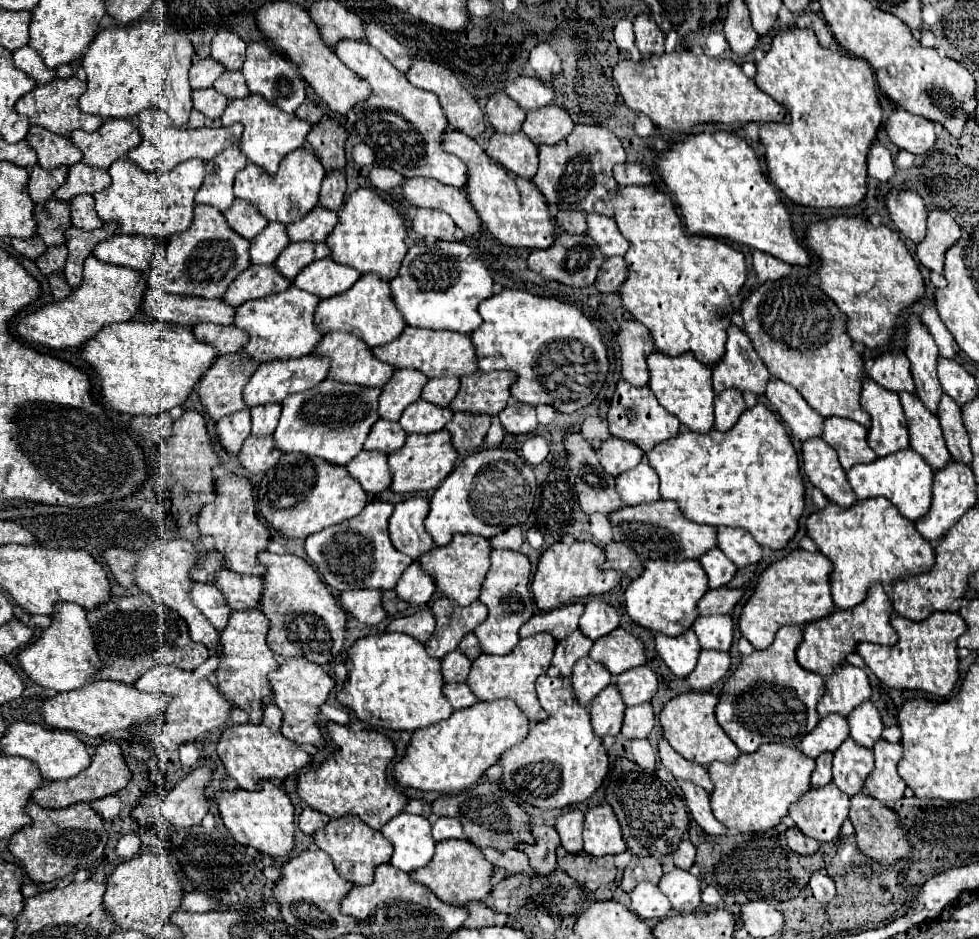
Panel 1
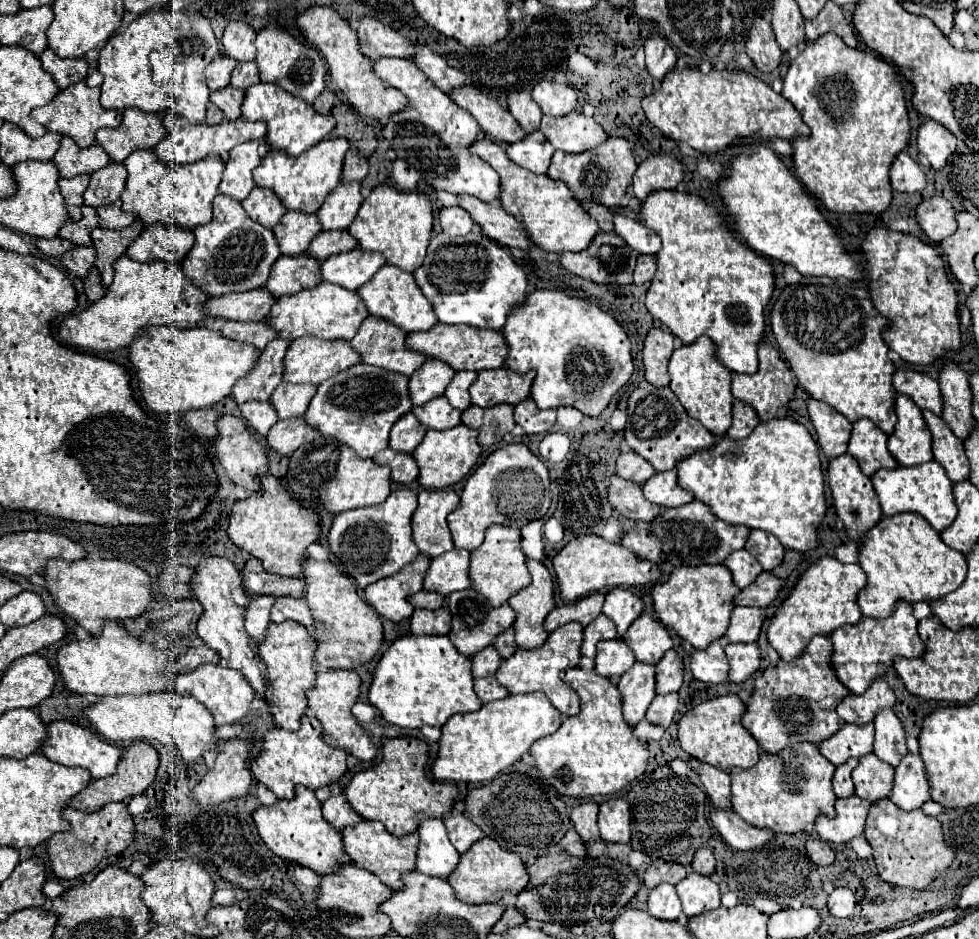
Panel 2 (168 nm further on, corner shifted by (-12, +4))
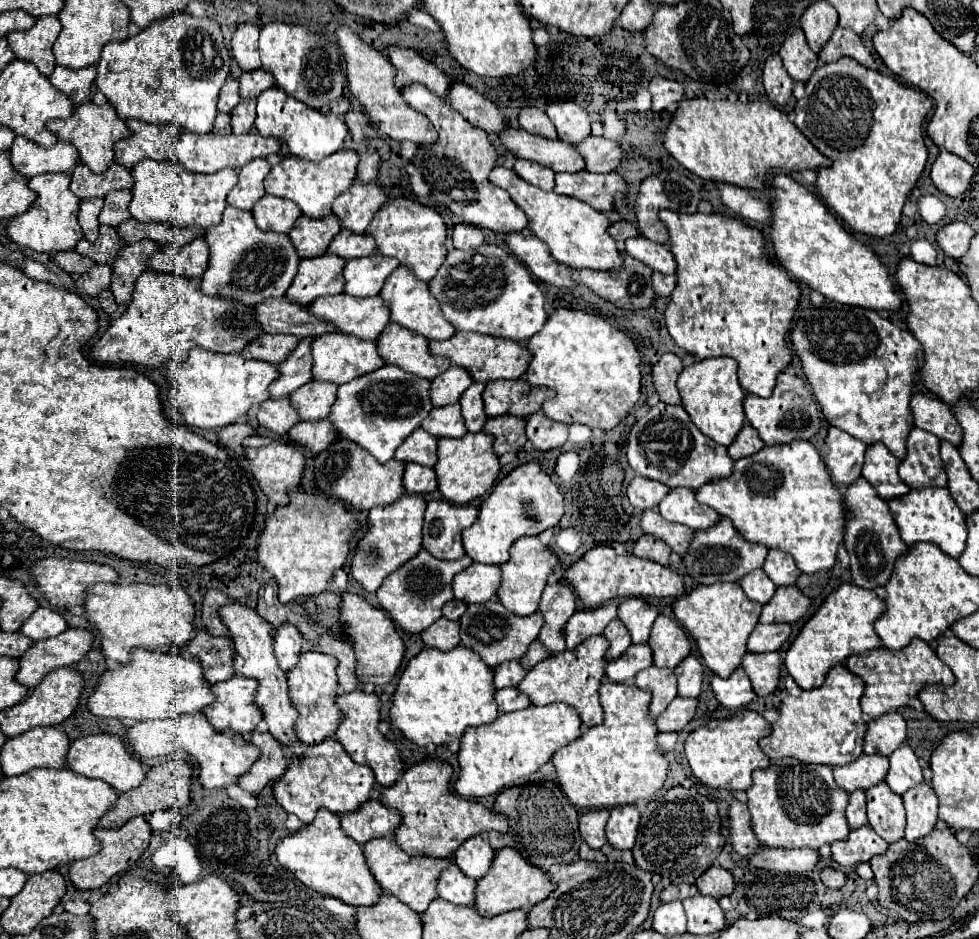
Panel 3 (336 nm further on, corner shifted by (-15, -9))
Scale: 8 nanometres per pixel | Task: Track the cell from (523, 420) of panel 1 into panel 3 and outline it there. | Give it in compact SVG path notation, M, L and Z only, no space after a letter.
M536 412L528 416L526 436L536 450L548 452L548 450L560 448L568 440L568 426L546 418L542 412Z

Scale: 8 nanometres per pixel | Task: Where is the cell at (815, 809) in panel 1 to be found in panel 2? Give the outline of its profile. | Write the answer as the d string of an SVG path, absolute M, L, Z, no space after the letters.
M851 795L835 801L835 817L817 815L815 831L823 841L829 843L847 843L865 829L865 819L869 811L869 801Z

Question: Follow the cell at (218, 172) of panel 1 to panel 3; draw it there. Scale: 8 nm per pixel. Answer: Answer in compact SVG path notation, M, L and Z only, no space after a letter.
M256 158L248 162L240 170L238 184L228 194L228 204L242 210L252 210L254 204L264 196L262 180L268 172L270 172L270 164L264 158Z

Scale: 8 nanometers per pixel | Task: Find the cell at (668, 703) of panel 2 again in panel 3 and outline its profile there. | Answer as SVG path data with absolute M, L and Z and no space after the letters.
M676 696L674 702L656 718L656 726L660 732L680 732L696 714L698 698L680 698Z

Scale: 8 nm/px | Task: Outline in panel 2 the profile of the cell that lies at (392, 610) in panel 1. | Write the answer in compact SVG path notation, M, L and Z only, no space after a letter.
M419 591L409 599L415 607L425 607L425 609L437 609L445 605L445 597L437 595L437 593L429 593L429 591Z

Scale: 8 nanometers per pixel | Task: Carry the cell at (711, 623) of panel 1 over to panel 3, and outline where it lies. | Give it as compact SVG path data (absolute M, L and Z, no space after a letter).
M758 624L748 638L750 652L774 652L780 650L792 634L790 624Z

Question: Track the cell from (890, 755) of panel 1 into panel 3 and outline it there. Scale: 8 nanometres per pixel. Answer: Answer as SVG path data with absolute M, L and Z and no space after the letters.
M920 784L908 790L902 798L908 818L906 840L914 842L916 838L922 838L934 830L938 814L938 798L928 784Z

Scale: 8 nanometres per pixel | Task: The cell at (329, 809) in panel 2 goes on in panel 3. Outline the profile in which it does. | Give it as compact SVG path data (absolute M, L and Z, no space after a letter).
M368 800L354 814L342 816L344 832L360 844L370 842L372 838L394 836L400 822L400 812L384 806L380 800Z

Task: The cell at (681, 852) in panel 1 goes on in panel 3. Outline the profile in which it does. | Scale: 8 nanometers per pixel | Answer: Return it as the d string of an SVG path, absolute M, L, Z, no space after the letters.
M714 864L696 880L696 886L698 886L700 894L720 900L724 896L730 896L734 892L736 884L734 884L734 876L728 870Z

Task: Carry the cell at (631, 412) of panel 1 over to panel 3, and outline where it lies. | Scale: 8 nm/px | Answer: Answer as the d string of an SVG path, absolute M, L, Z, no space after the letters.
M658 402L630 430L628 464L636 474L662 482L668 488L682 486L696 490L706 482L728 478L734 460L730 460L724 446L716 444L696 428L682 406L666 406L664 402Z

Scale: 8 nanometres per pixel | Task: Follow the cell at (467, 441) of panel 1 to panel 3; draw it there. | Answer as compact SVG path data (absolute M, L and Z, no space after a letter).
M496 416L488 418L484 424L484 432L492 434L494 440L494 452L502 456L508 450L518 450L526 444L526 434L524 434L526 420L516 418L516 416Z

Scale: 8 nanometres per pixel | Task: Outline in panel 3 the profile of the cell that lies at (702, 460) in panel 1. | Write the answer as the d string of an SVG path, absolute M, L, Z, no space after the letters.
M808 440L786 446L764 446L756 454L740 458L730 478L704 484L696 490L696 500L730 518L748 542L792 554L800 572L806 574L830 570L838 548L844 544L844 496L832 482L818 450Z

